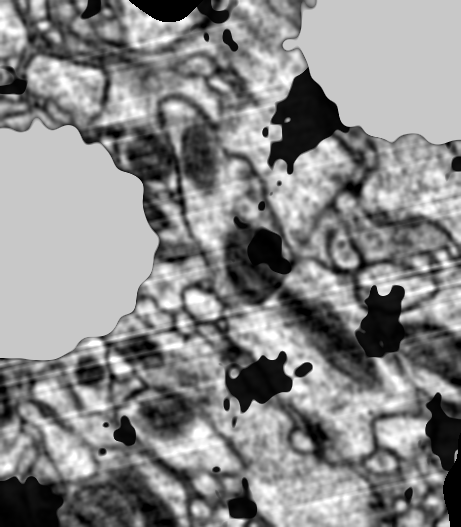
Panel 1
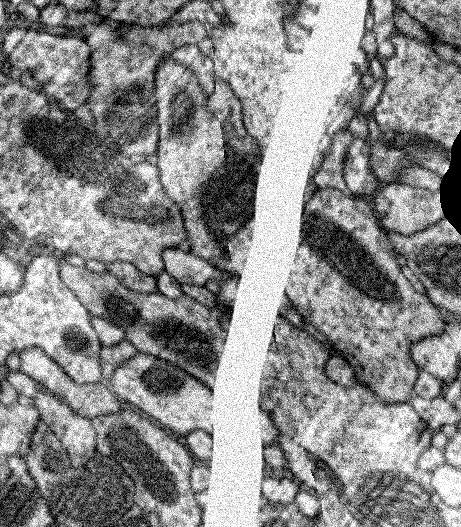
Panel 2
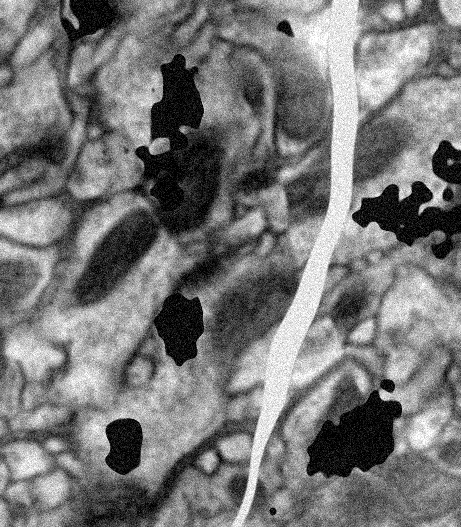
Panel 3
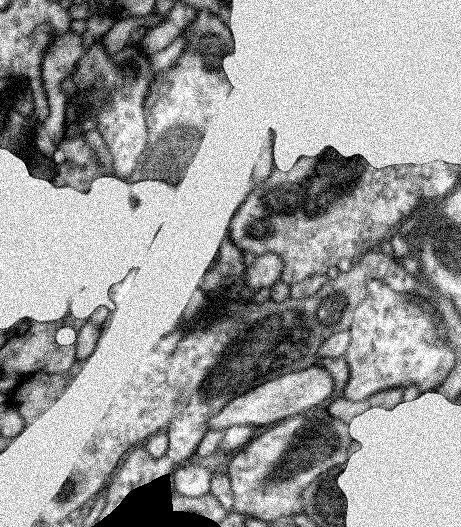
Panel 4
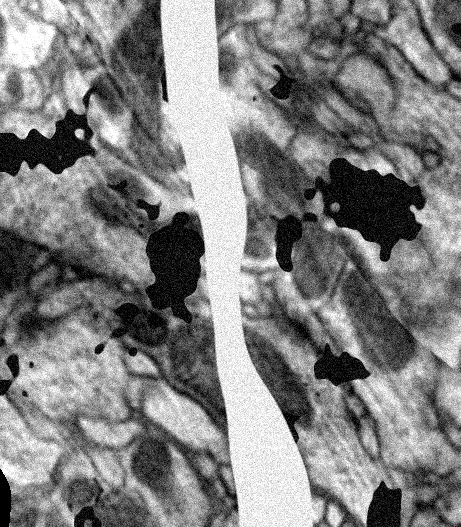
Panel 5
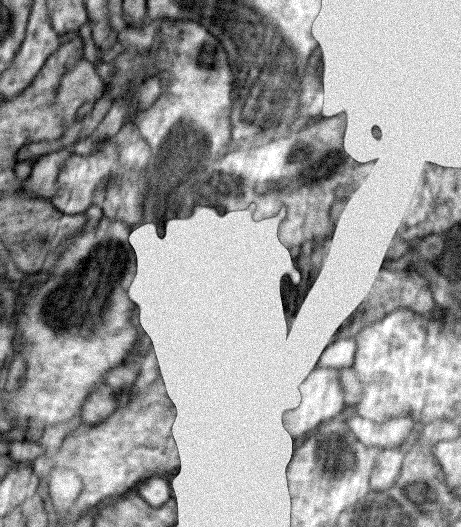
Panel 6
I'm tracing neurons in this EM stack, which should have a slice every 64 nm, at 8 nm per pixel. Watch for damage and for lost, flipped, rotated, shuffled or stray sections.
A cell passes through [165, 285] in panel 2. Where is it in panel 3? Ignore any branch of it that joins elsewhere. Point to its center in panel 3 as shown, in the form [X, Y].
[266, 243]

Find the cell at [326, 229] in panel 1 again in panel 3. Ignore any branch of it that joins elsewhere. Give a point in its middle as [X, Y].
[127, 177]

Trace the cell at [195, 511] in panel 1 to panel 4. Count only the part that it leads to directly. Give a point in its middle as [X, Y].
[220, 490]

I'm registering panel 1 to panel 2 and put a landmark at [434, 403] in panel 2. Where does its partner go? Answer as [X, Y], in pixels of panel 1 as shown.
[388, 477]

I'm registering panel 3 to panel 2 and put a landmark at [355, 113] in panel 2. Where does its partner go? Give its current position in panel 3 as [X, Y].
[95, 119]

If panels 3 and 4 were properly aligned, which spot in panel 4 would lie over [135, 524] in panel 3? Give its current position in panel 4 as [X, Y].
[91, 506]

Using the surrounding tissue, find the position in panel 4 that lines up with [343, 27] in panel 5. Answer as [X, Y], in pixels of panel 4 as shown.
[87, 3]

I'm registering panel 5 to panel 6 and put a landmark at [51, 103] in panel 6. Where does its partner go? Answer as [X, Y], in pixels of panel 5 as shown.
[395, 94]

